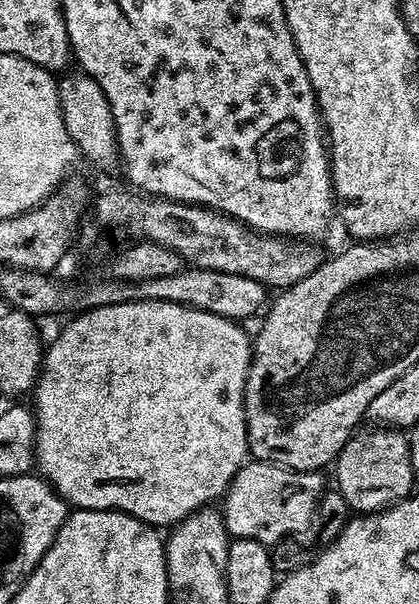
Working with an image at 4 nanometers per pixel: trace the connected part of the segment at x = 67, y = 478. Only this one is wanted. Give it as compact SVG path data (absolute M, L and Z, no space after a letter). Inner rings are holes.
M147 300L147 301L146 301L146 302L120 302L120 303L119 303L119 304L111 304L111 305L110 305L110 306L100 306L100 307L99 307L99 308L95 308L95 309L94 309L94 310L83 310L83 311L80 311L80 313L78 313L78 314L77 314L77 315L76 315L76 316L73 316L73 317L70 317L70 318L73 318L73 319L71 319L71 320L70 320L70 322L69 322L69 323L67 323L67 324L66 324L66 326L65 326L65 327L63 327L63 328L62 328L62 330L61 330L61 335L59 335L59 336L58 336L58 338L57 338L57 339L55 339L55 340L54 340L54 342L53 342L53 343L51 343L51 344L50 344L50 346L49 346L49 343L48 343L48 346L47 346L47 349L46 349L46 350L45 350L45 351L44 351L44 354L43 354L43 361L42 361L42 363L41 363L41 374L40 374L40 375L39 375L39 377L37 377L37 385L36 385L36 386L34 386L34 387L33 387L33 389L32 389L32 391L31 391L31 399L32 399L32 398L33 398L33 402L32 402L32 401L31 401L31 406L32 406L32 409L33 409L33 410L34 410L34 411L35 411L35 417L36 417L36 419L37 419L37 445L36 445L36 447L35 447L35 466L36 466L36 469L37 469L37 470L38 470L38 471L39 471L39 474L40 474L40 477L42 477L42 478L44 478L44 479L45 479L45 481L46 481L46 482L48 482L48 483L49 483L49 485L50 485L50 486L52 486L52 487L53 487L53 489L54 489L54 490L56 490L56 492L57 492L57 494L58 494L58 495L59 495L59 496L60 496L60 497L61 497L61 498L63 498L63 499L65 499L65 501L66 501L66 503L68 503L68 505L69 505L69 506L70 506L70 507L73 507L73 508L76 508L76 509L78 509L78 510L122 510L122 512L123 512L123 513L125 513L125 514L130 514L130 515L131 515L131 516L135 516L135 517L136 517L136 518L138 518L138 519L139 519L139 520L143 520L143 521L144 521L144 522L147 522L147 523L149 523L149 525L151 525L151 526L156 526L156 527L158 527L158 528L164 528L164 526L166 526L166 528L172 528L172 527L174 527L174 526L176 526L176 525L177 525L177 523L179 523L179 522L182 522L182 521L183 521L183 519L185 519L185 518L189 518L189 517L191 517L191 516L192 516L192 514L193 514L193 513L195 513L195 512L196 512L196 510L203 510L203 509L206 509L206 507L208 507L208 506L209 506L209 505L210 505L210 504L213 504L213 503L216 503L216 502L213 502L213 501L215 501L215 500L216 500L216 498L217 498L217 501L218 501L218 500L221 500L221 499L224 499L224 497L225 497L225 491L226 491L226 490L228 490L228 488L229 488L229 485L230 485L230 484L231 484L231 480L232 480L232 479L233 479L233 478L234 478L234 476L235 476L235 475L236 475L236 474L237 474L237 473L238 473L238 472L239 472L239 468L240 468L240 467L241 467L241 466L243 466L243 465L245 465L245 463L246 463L246 461L247 461L247 459L248 459L248 458L249 458L249 457L250 457L250 452L249 452L249 441L248 441L248 440L247 440L247 424L246 424L246 423L245 423L245 385L246 385L246 384L247 384L247 372L248 372L248 371L249 371L249 359L250 359L250 357L251 357L251 338L250 338L250 335L248 335L248 336L247 336L247 335L245 335L245 334L244 334L244 332L243 332L243 331L241 331L241 330L240 330L240 328L239 328L239 327L237 327L237 326L240 326L240 325L238 325L238 323L237 323L237 322L236 322L236 321L234 321L234 319L232 319L232 318L224 318L224 317L223 317L223 316L215 316L215 315L214 315L214 314L212 314L212 313L211 313L211 312L203 312L203 311L202 311L202 310L196 310L196 308L194 308L194 306L184 306L184 305L183 305L183 304L175 304L175 303L174 303L174 302L156 302L156 301L155 301L155 300Z

